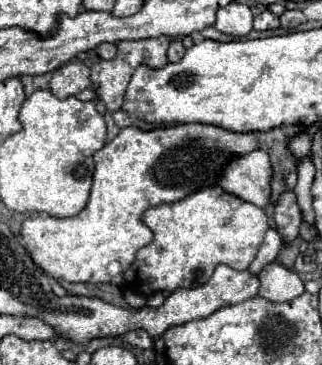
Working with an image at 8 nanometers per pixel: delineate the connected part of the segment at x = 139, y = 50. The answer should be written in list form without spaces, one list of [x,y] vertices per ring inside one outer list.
[[[155,37],[155,39],[139,39],[139,41],[119,41],[117,43],[117,55],[111,61],[97,61],[91,67],[91,83],[97,85],[95,97],[99,101],[105,103],[109,113],[115,113],[121,109],[123,97],[125,97],[125,89],[131,81],[131,75],[135,73],[135,69],[139,65],[147,65],[149,69],[161,69],[167,65],[167,49],[169,43],[173,39],[171,37]]]

